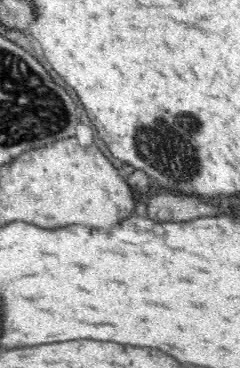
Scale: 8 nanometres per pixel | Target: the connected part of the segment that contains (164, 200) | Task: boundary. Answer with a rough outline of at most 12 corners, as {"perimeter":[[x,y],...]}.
{"perimeter":[[156,196],[148,218],[190,222],[220,216],[220,206],[192,196]]}

